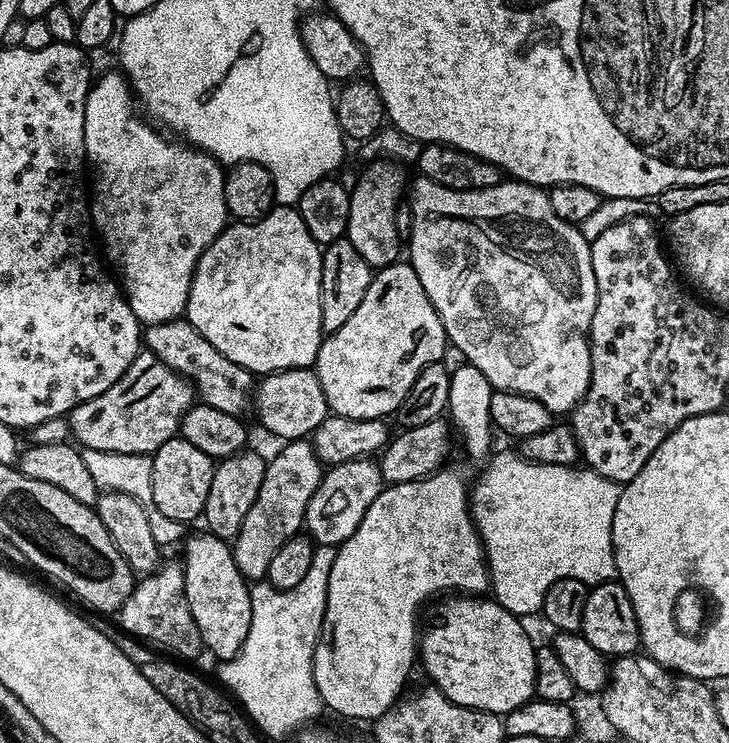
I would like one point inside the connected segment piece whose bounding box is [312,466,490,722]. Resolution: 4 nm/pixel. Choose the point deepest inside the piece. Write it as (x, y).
(418, 539)

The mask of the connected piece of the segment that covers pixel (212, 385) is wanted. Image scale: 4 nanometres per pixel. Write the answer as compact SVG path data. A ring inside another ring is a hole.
M186 318L149 324L143 329L142 344L149 352L153 352L170 370L185 376L191 382L195 393L205 404L214 406L214 410L222 410L222 414L243 417L248 408L248 399L254 396L254 376L242 366L230 362L222 350L210 346L202 334Z

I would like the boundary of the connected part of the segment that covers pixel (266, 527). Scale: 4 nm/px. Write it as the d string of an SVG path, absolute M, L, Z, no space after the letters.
M311 439L289 440L283 447L276 457L268 460L258 498L254 498L254 506L250 506L232 544L234 562L249 582L263 581L270 570L274 554L278 554L287 540L305 527L304 515L308 503L310 498L314 498L314 490L318 490L326 471L325 465L316 457Z

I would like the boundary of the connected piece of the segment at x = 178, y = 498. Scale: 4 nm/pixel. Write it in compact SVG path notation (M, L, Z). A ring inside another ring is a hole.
M177 434L162 442L152 458L152 504L166 518L189 522L199 521L204 514L206 494L210 494L210 478L214 467L213 457L202 454L194 442L186 442Z

